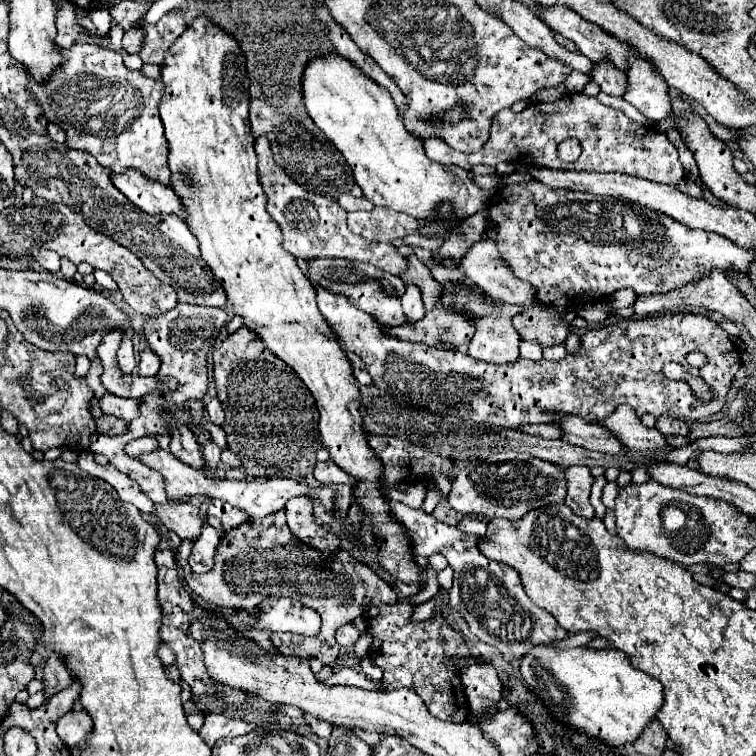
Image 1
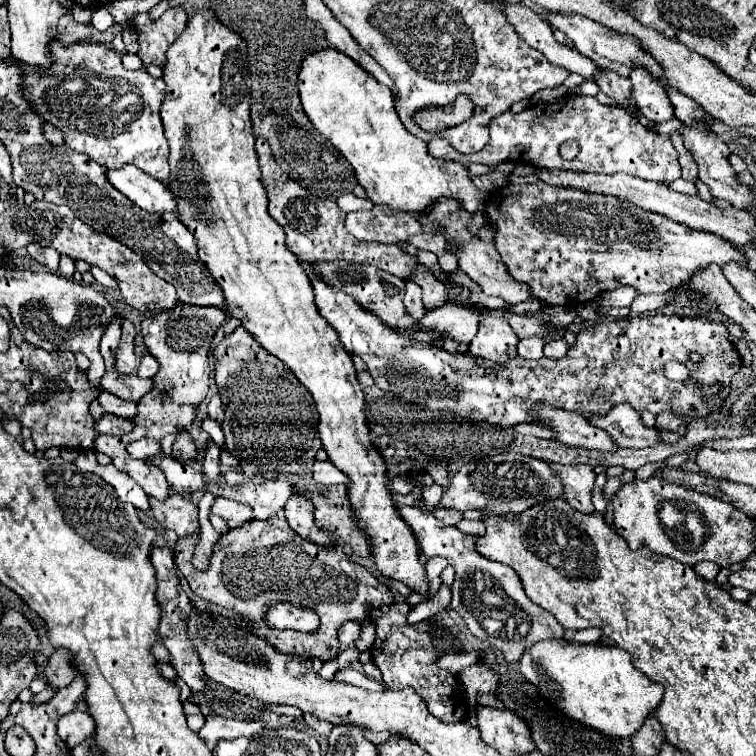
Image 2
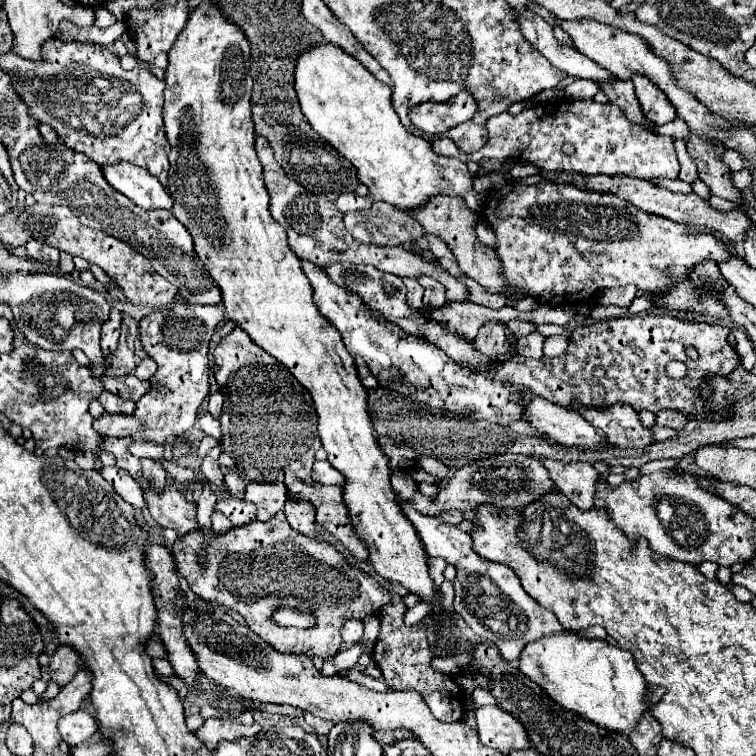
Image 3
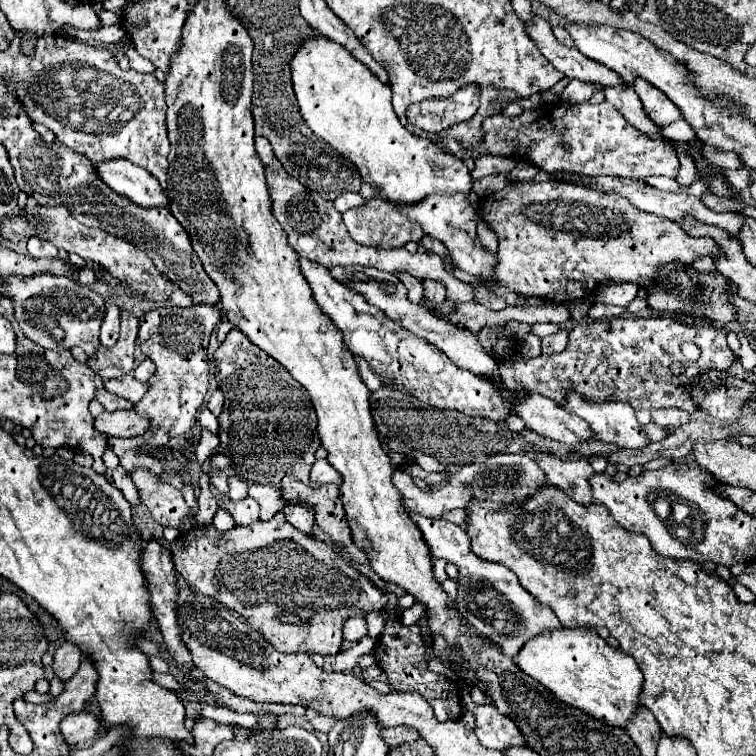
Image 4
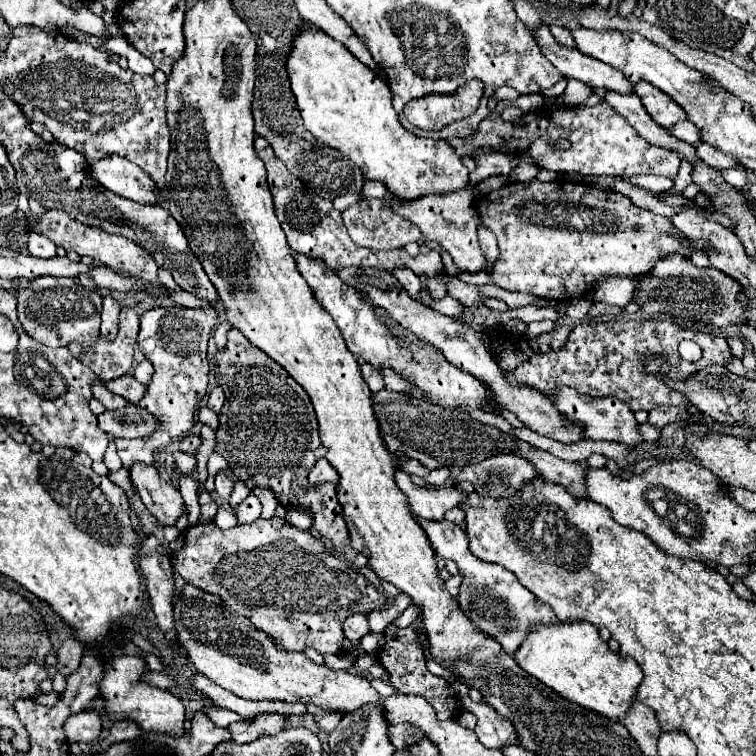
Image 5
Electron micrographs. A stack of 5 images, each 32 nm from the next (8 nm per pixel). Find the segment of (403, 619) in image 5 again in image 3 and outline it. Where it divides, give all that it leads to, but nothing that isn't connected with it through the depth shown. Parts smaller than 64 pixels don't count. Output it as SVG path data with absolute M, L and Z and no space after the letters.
M418 602L414 608L408 608L406 610L406 614L404 614L404 624L406 626L414 626L414 624L418 624L424 616L430 616L434 614L434 608L429 604L422 604L422 602Z

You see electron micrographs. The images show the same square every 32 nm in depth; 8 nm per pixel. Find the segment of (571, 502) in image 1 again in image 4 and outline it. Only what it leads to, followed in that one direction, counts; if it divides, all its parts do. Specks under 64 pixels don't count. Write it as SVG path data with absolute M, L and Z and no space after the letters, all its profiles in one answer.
M534 452L532 456L544 470L550 484L560 486L572 500L580 504L592 504L592 494L588 492L588 476L592 476L592 466L588 460L562 460L544 452Z

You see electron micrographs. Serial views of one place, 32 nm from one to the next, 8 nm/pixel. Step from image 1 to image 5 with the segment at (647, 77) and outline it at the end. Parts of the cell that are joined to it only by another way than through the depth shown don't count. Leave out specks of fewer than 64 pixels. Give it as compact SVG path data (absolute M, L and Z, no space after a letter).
M640 82L640 84L636 84L636 94L642 100L646 112L660 126L670 128L676 122L688 120L688 114L684 112L684 108L680 104L676 104L666 92L658 90L656 86L652 86L648 82Z

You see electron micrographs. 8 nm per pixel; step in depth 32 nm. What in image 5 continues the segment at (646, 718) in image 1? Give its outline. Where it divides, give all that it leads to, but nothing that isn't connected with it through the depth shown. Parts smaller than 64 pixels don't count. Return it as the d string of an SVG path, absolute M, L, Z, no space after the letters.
M558 620L554 624L532 626L514 658L520 668L560 692L566 700L574 700L574 704L620 722L642 680L640 666L632 658L620 658L620 654L610 652L608 644L600 640L598 628L586 620Z

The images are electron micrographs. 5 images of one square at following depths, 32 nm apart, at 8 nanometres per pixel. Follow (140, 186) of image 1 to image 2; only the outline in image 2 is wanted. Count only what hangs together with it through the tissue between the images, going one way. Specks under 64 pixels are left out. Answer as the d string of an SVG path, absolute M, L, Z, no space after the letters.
M124 164L122 168L108 168L106 178L118 192L122 192L146 212L174 212L176 208L172 192L156 178L148 176L144 170L132 164Z

